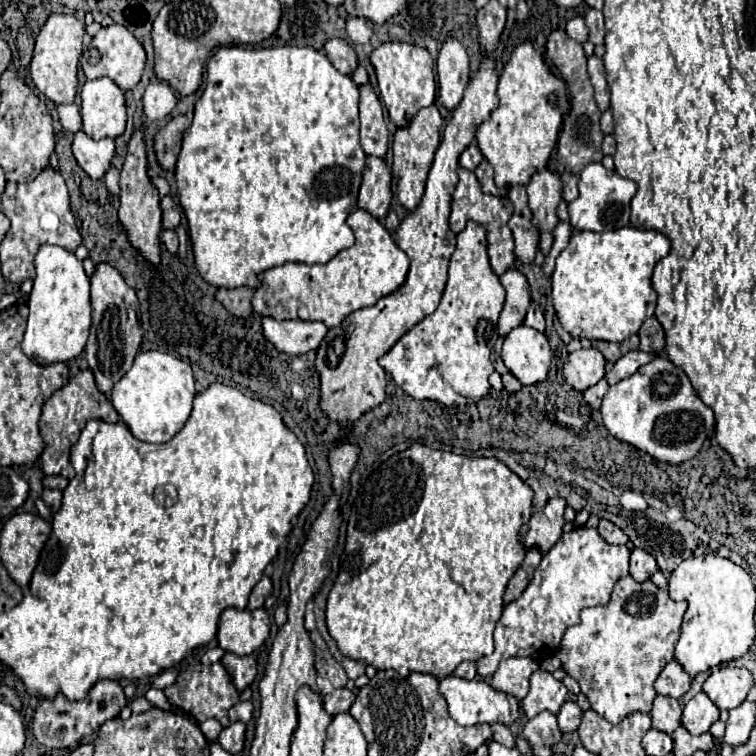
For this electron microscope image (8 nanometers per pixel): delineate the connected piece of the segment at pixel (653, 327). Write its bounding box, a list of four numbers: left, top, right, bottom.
[639,316,665,352]

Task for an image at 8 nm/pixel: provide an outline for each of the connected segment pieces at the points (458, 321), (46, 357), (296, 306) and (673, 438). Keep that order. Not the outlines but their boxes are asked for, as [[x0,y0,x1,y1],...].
[[379,220,505,406],[21,246,91,364],[253,210,407,328],[601,354,715,464]]

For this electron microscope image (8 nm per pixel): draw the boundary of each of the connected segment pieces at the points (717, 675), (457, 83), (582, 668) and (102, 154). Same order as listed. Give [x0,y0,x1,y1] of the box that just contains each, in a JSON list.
[[703,666,753,710],[437,38,469,110],[557,576,687,724],[71,130,115,178]]

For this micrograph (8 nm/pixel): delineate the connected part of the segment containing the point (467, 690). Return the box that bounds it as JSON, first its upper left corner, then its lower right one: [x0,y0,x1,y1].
[439,676,519,726]

